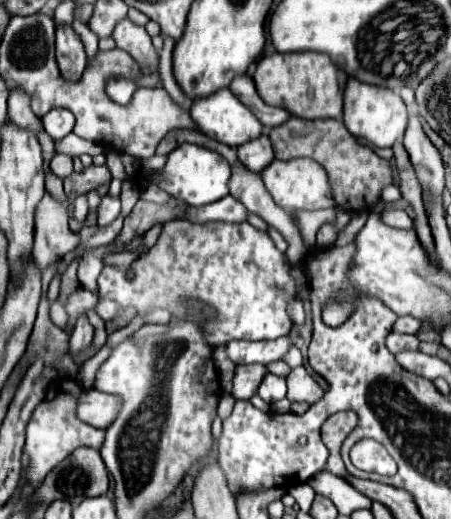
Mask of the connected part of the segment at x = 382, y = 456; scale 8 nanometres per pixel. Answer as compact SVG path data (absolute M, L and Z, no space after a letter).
M372 439L358 441L350 451L350 459L358 469L372 471L379 475L393 476L398 469L394 459L384 449L384 445L378 441L372 441Z

